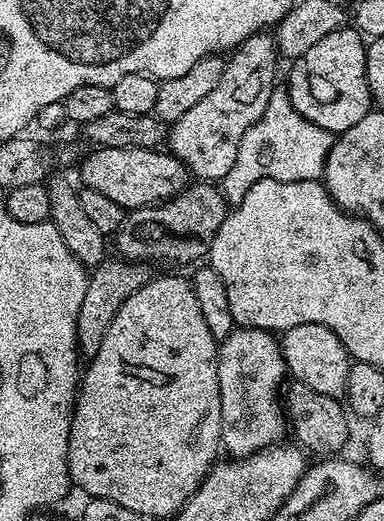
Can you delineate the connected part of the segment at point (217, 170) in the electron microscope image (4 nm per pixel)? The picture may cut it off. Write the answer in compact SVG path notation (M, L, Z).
M269 32L252 34L247 41L232 51L228 59L223 76L219 76L219 84L194 104L183 116L179 116L177 122L172 123L167 134L168 153L174 154L186 168L190 175L197 180L220 180L231 172L231 164L235 164L235 156L239 152L239 144L251 128L267 112L267 100L271 100L277 82L277 62L279 63L279 47L274 35Z

